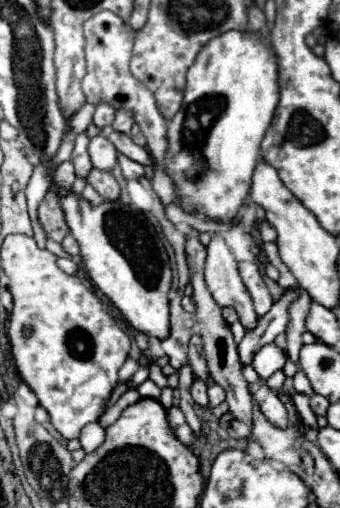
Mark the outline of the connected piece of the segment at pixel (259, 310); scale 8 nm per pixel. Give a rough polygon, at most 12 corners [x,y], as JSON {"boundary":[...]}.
{"boundary":[[240,262],[240,276],[256,314],[268,314],[272,296],[258,266]]}

